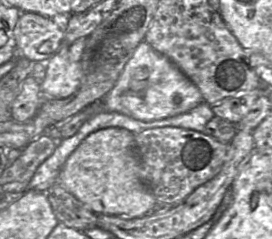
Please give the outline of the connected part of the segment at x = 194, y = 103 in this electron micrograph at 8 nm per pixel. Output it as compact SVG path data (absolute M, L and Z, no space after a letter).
M145 40L135 49L124 66L113 88L101 100L88 105L59 125L52 126L47 133L57 141L73 136L87 120L100 112L118 112L141 121L154 121L173 117L192 110L203 102L198 87L166 56L154 50Z

